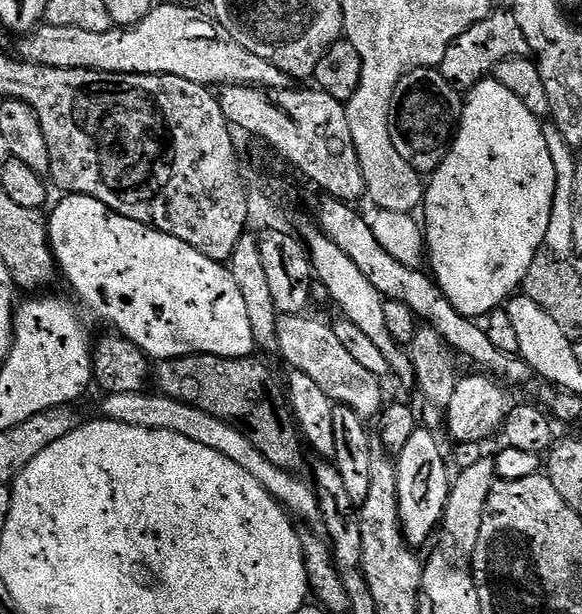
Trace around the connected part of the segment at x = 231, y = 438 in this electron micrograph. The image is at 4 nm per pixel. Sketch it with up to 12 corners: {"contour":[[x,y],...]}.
{"contour":[[155,390],[107,394],[102,415],[201,442],[249,470],[292,517],[320,519],[314,487],[239,428]]}

